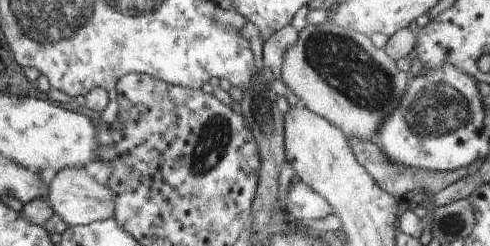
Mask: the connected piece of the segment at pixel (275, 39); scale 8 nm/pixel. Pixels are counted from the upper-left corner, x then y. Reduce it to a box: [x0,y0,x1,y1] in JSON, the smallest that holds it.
[262,24,299,79]

